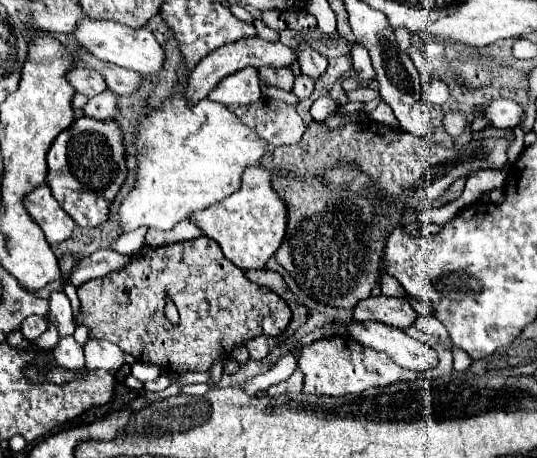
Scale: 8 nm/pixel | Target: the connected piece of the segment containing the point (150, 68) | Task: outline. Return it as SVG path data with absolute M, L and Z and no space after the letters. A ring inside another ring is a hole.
M85 18L85 22L79 24L75 36L99 60L117 64L121 68L127 68L127 70L133 70L133 72L139 72L139 74L145 74L145 76L157 74L157 72L163 70L165 48L157 42L157 38L153 36L153 32L147 26L133 30L129 26L123 26L123 24L117 24L117 22L111 22L111 20Z

